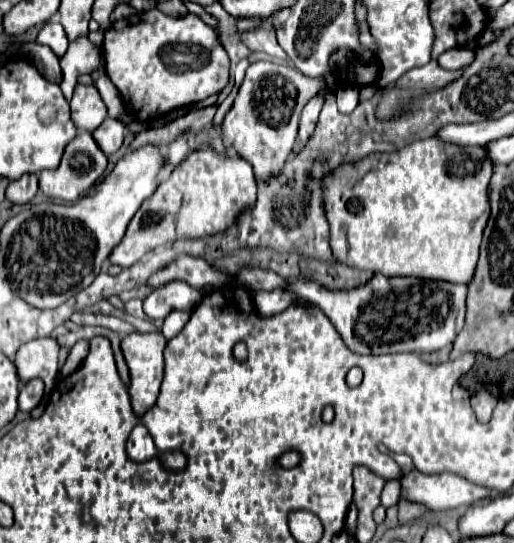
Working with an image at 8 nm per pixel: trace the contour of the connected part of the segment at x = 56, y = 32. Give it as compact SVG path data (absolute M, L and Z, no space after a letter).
M49 21L49 23L45 23L45 25L43 25L43 29L39 31L39 35L37 35L35 43L51 47L51 49L53 49L53 53L55 53L57 57L63 57L63 53L67 51L67 45L69 45L67 35L65 35L65 31L63 27L61 27L61 23L57 23L57 21Z

